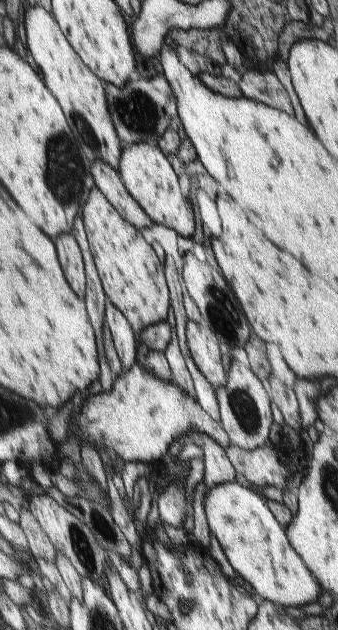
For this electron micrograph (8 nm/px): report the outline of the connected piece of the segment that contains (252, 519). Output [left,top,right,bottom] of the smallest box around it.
[205,480,321,608]

